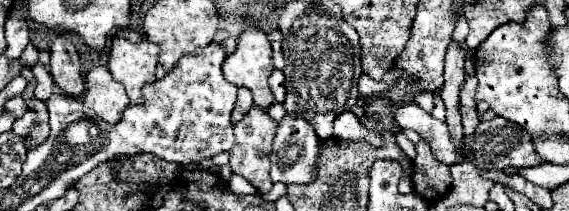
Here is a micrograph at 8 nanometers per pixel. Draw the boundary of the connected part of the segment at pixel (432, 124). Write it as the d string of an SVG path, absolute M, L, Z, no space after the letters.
M410 102L410 104L402 104L396 112L394 112L394 120L400 128L410 128L414 132L418 132L432 148L434 156L452 166L452 164L460 164L462 158L456 152L452 140L450 140L450 132L448 126L442 120L432 118L428 112L424 112L418 104Z

